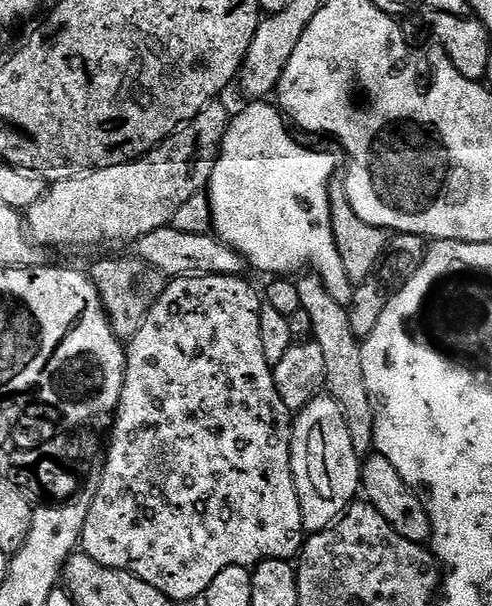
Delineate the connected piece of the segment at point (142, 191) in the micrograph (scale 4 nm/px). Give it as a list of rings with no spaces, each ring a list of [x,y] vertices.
[[[220,100],[212,102],[159,146],[130,162],[119,162],[97,170],[72,172],[61,177],[64,178],[61,182],[53,181],[42,200],[38,200],[38,204],[28,207],[26,211],[26,224],[35,241],[45,242],[48,246],[104,246],[107,242],[134,244],[137,239],[146,236],[146,232],[154,232],[169,225],[182,204],[186,204],[190,196],[201,193],[212,181],[212,173],[220,158],[220,149],[230,121],[230,113],[222,103]]]

